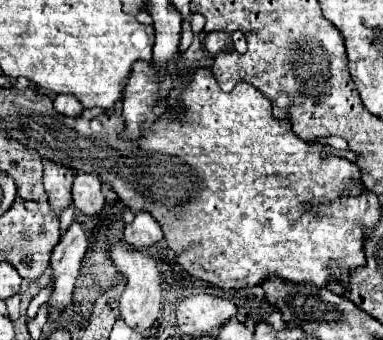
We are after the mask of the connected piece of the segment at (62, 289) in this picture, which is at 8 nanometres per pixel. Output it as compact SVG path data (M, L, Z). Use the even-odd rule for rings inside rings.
M73 222L71 228L61 236L61 242L53 248L51 254L51 274L53 274L53 294L47 300L49 312L65 310L71 304L75 280L79 276L83 248L87 248L87 236L79 222Z

